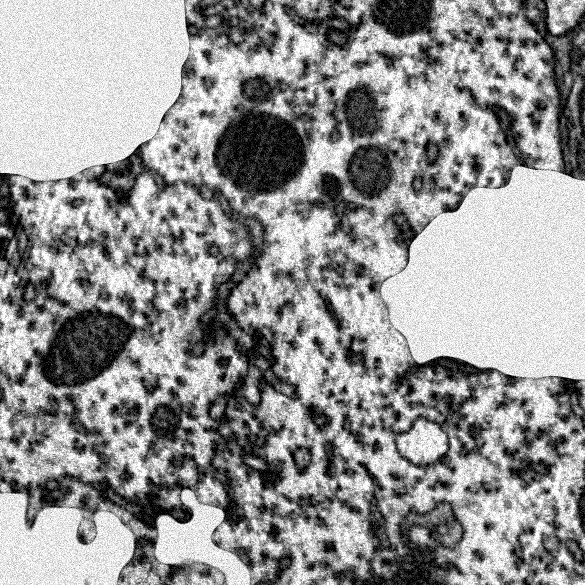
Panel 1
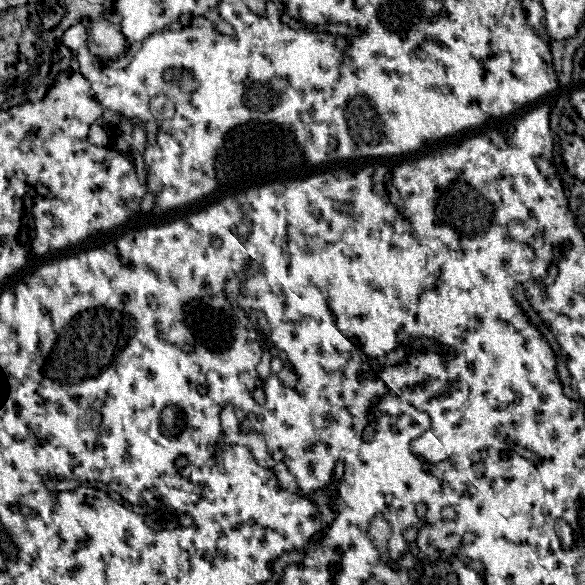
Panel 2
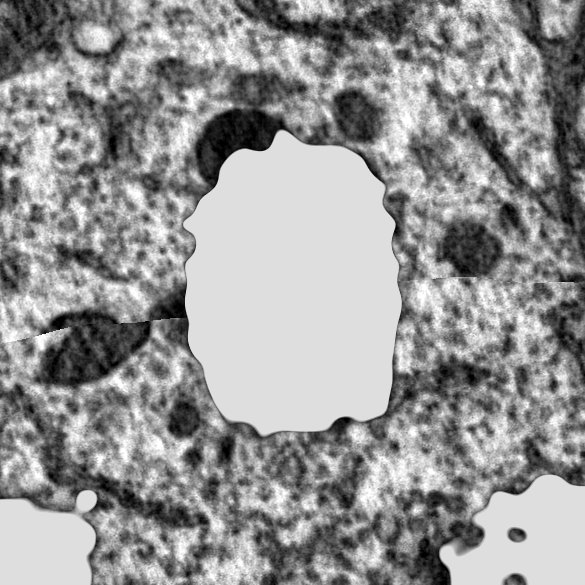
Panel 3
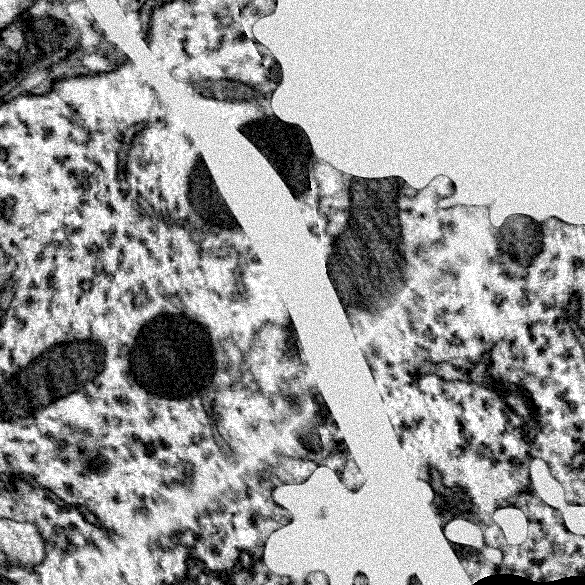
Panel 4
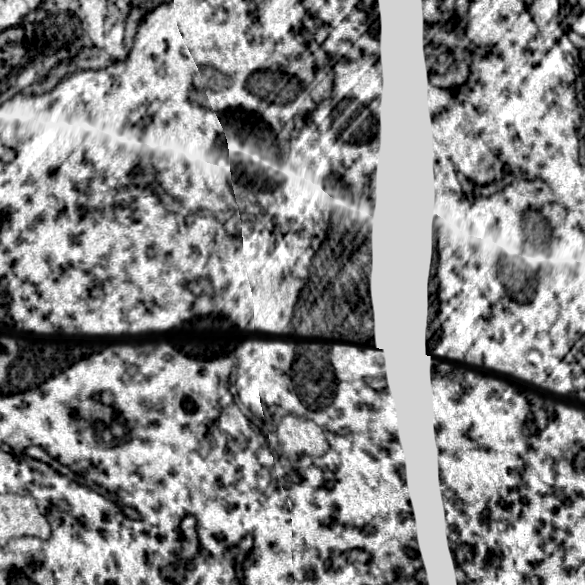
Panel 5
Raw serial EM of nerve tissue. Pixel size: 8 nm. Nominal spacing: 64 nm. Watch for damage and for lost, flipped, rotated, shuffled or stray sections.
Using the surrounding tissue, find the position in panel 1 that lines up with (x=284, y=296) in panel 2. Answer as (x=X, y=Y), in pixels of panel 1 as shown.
(x=280, y=299)

